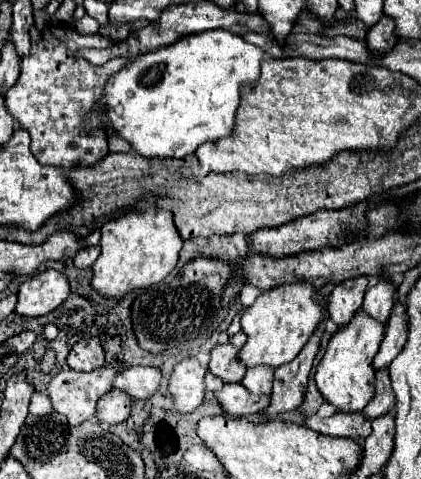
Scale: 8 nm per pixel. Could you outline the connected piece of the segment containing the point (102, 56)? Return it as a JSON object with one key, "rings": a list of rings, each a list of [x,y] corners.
{"rings":[[[80,49],[80,51],[76,53],[76,57],[82,57],[82,59],[86,59],[86,61],[92,63],[92,65],[104,65],[104,63],[110,61],[114,55],[112,55],[110,49]]]}

